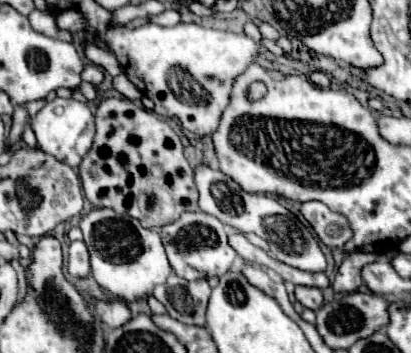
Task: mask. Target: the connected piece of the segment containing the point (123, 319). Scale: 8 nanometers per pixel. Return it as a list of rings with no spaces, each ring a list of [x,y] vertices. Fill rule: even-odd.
[[[119,298],[97,302],[95,308],[97,308],[97,316],[101,318],[101,322],[107,328],[119,328],[119,326],[127,324],[133,318],[127,302],[125,300],[119,300]]]

